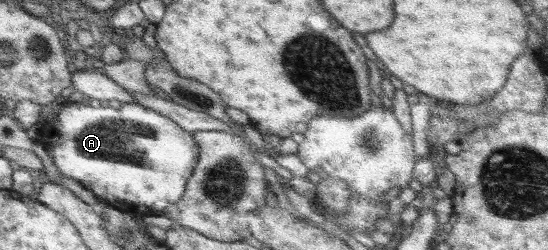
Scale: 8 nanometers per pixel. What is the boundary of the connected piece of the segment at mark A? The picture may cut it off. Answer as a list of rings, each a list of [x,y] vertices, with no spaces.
[[[69,102],[54,121],[43,123],[39,131],[41,141],[52,152],[55,166],[63,176],[78,181],[107,207],[126,211],[135,218],[163,214],[167,206],[177,203],[198,161],[199,147],[191,132],[183,130],[173,119],[137,103],[122,103],[120,108],[103,103],[96,108]]]

